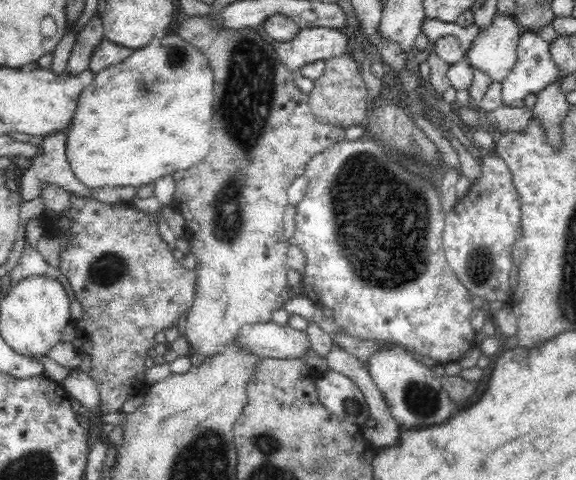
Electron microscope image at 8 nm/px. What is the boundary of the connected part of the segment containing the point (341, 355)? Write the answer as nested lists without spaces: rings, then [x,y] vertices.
[[[333,342],[331,352],[329,352],[325,358],[327,358],[327,362],[329,362],[329,370],[331,370],[331,372],[345,374],[347,378],[351,378],[351,382],[357,386],[357,390],[359,390],[359,392],[363,394],[363,398],[365,398],[365,404],[367,404],[367,408],[369,408],[369,416],[375,418],[375,428],[367,428],[365,424],[359,426],[359,428],[361,428],[361,436],[367,440],[367,444],[369,444],[373,450],[379,450],[379,448],[383,448],[383,446],[385,446],[385,448],[387,448],[387,446],[393,446],[393,444],[399,440],[399,422],[391,416],[391,412],[389,412],[385,400],[383,400],[383,394],[377,390],[377,384],[373,382],[373,378],[371,378],[371,374],[369,374],[367,362],[363,362],[363,360],[359,360],[357,356],[349,354],[345,348],[341,348],[341,346],[335,344],[335,342]]]

